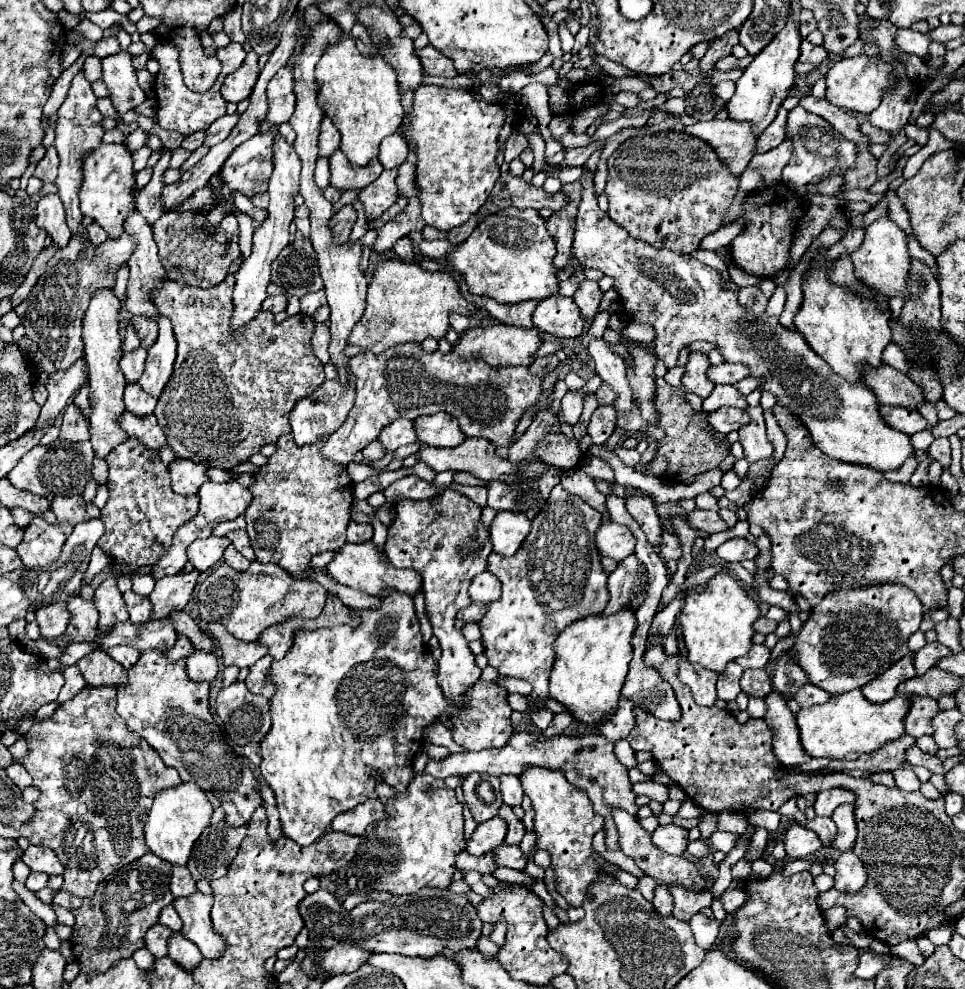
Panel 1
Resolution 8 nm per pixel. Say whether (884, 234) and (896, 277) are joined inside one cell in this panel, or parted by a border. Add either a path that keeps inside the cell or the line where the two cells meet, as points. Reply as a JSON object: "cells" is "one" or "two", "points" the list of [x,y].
{"cells":"one","points":[[882,258]]}

